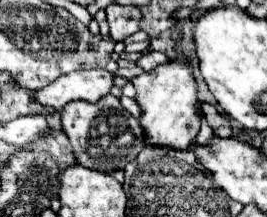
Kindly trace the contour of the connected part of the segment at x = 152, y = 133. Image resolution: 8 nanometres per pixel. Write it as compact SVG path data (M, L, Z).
M186 55L170 59L166 65L158 65L156 69L142 73L132 79L136 87L136 101L142 107L142 127L146 129L148 143L154 145L170 145L170 147L190 147L200 131L200 123L204 113L198 101L198 83L194 79L194 67Z

